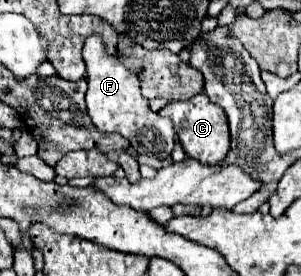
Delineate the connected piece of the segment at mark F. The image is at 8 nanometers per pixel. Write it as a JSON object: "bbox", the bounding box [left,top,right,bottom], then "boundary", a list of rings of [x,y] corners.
{"bbox":[82,35,174,159],"boundary":[[[100,35],[86,37],[82,57],[86,63],[86,81],[88,81],[88,91],[86,91],[88,115],[92,123],[98,127],[98,131],[120,133],[122,137],[130,141],[136,153],[156,155],[158,159],[170,157],[172,147],[174,147],[172,121],[160,117],[148,107],[148,101],[140,95],[138,77],[132,71],[124,69],[118,57],[106,53],[104,39]]]}

